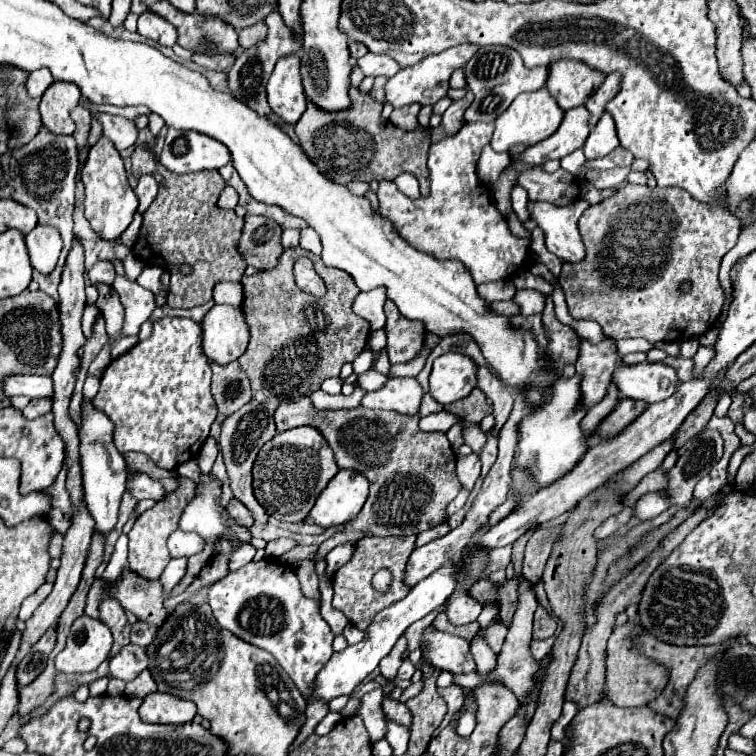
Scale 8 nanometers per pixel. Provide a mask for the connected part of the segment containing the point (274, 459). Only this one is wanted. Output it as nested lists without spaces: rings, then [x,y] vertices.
[[[293,427],[289,431],[277,433],[259,449],[253,463],[255,499],[263,503],[271,517],[279,521],[299,523],[309,515],[315,499],[337,471],[339,469],[335,465],[333,451],[323,441],[321,433],[313,427]]]

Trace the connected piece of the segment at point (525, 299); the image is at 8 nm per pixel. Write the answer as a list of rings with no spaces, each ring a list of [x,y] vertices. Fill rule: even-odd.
[[[533,289],[517,291],[515,297],[513,297],[513,301],[521,307],[521,315],[535,315],[535,313],[541,313],[541,311],[543,311],[543,305],[545,305],[543,293],[533,291]]]

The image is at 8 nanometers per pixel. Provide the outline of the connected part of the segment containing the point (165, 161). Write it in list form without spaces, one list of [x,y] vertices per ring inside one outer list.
[[[169,129],[159,163],[173,173],[221,169],[231,161],[229,149],[197,131]]]

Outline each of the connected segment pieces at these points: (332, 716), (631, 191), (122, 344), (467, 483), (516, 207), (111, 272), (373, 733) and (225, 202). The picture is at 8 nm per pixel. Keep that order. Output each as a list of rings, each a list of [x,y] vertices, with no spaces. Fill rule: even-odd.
[[[329,711],[329,713],[325,715],[325,719],[317,725],[315,733],[317,733],[317,735],[325,735],[325,733],[329,733],[329,731],[339,723],[339,721],[341,721],[341,715],[339,715],[339,713],[331,713],[331,711]]]
[[[627,183],[623,187],[619,187],[611,197],[599,201],[597,205],[589,205],[583,215],[579,217],[579,231],[581,231],[581,237],[583,237],[583,243],[585,243],[585,259],[581,263],[563,263],[561,267],[561,275],[559,275],[559,283],[565,291],[565,297],[567,297],[567,305],[569,305],[569,313],[573,315],[573,319],[591,319],[591,321],[597,321],[601,327],[603,327],[603,333],[611,339],[627,339],[627,337],[643,337],[651,343],[655,341],[687,341],[687,339],[693,339],[693,337],[701,337],[705,331],[709,331],[719,315],[721,315],[721,307],[723,307],[723,289],[719,285],[719,279],[717,279],[717,273],[719,273],[719,265],[721,265],[721,259],[725,257],[725,253],[729,249],[735,247],[737,239],[739,239],[739,233],[741,233],[741,221],[737,215],[733,215],[729,209],[721,207],[719,203],[703,203],[703,201],[697,201],[693,199],[685,189],[679,189],[679,187],[647,187],[647,185],[633,185],[633,183]],[[683,279],[689,279],[693,283],[693,289],[689,293],[681,293],[679,291],[679,285]]]
[[[127,337],[127,339],[119,339],[115,345],[113,345],[113,351],[111,351],[111,359],[123,355],[129,347],[133,347],[137,343],[137,337]]]
[[[475,453],[457,459],[457,477],[459,477],[463,489],[471,491],[479,479],[479,473],[481,473],[481,461]]]
[[[518,185],[518,188],[513,188],[511,191],[512,208],[515,211],[521,222],[531,219],[527,209],[528,194],[527,191]]]
[[[97,261],[97,263],[89,269],[91,285],[97,285],[99,281],[111,285],[111,283],[113,283],[113,277],[115,277],[115,269],[113,269],[113,265],[111,265],[109,261]]]
[[[375,689],[361,697],[361,705],[357,709],[357,715],[361,715],[371,741],[385,737],[385,721],[381,715],[381,701],[383,701],[383,691]]]
[[[227,185],[223,191],[221,191],[221,195],[219,195],[219,207],[221,209],[235,209],[237,207],[237,203],[239,203],[239,195],[237,195],[237,191],[231,187],[231,185]]]

